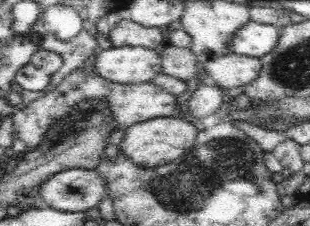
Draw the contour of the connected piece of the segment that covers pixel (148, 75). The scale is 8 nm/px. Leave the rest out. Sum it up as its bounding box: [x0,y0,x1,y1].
[90,47,161,84]

